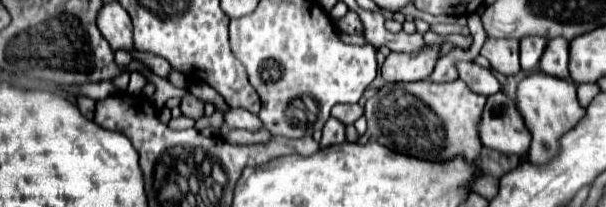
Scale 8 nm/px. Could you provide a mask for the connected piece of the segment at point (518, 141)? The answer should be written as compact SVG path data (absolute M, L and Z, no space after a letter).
M501 91L487 97L479 125L479 137L485 147L517 155L529 151L531 143L529 131L515 101Z

